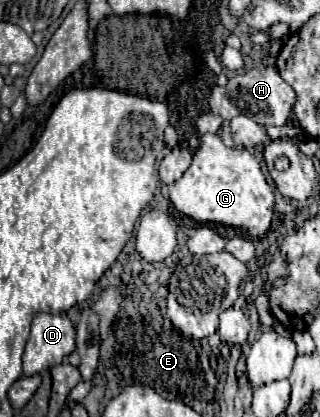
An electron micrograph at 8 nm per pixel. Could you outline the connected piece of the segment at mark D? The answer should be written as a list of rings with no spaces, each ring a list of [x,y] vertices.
[[[36,314],[22,358],[24,374],[32,376],[46,368],[58,366],[64,356],[74,352],[74,340],[76,330],[66,314]]]

